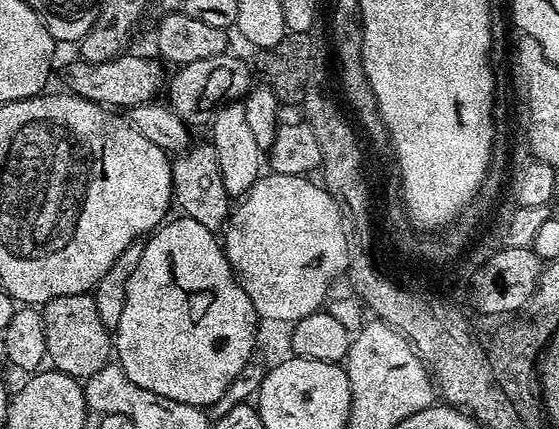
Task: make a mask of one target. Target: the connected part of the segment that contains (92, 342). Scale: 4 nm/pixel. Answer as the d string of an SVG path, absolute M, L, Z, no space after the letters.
M93 293L56 296L41 307L44 344L49 365L79 380L91 378L112 358L112 334L96 313Z

